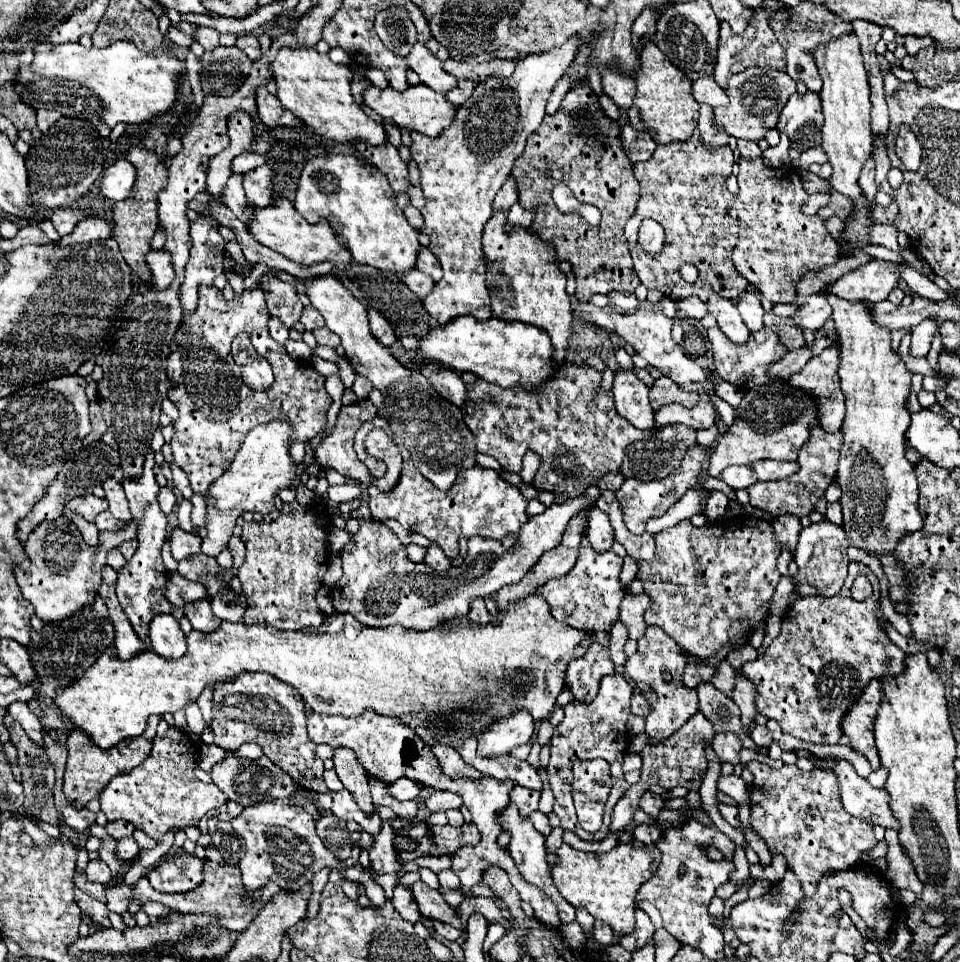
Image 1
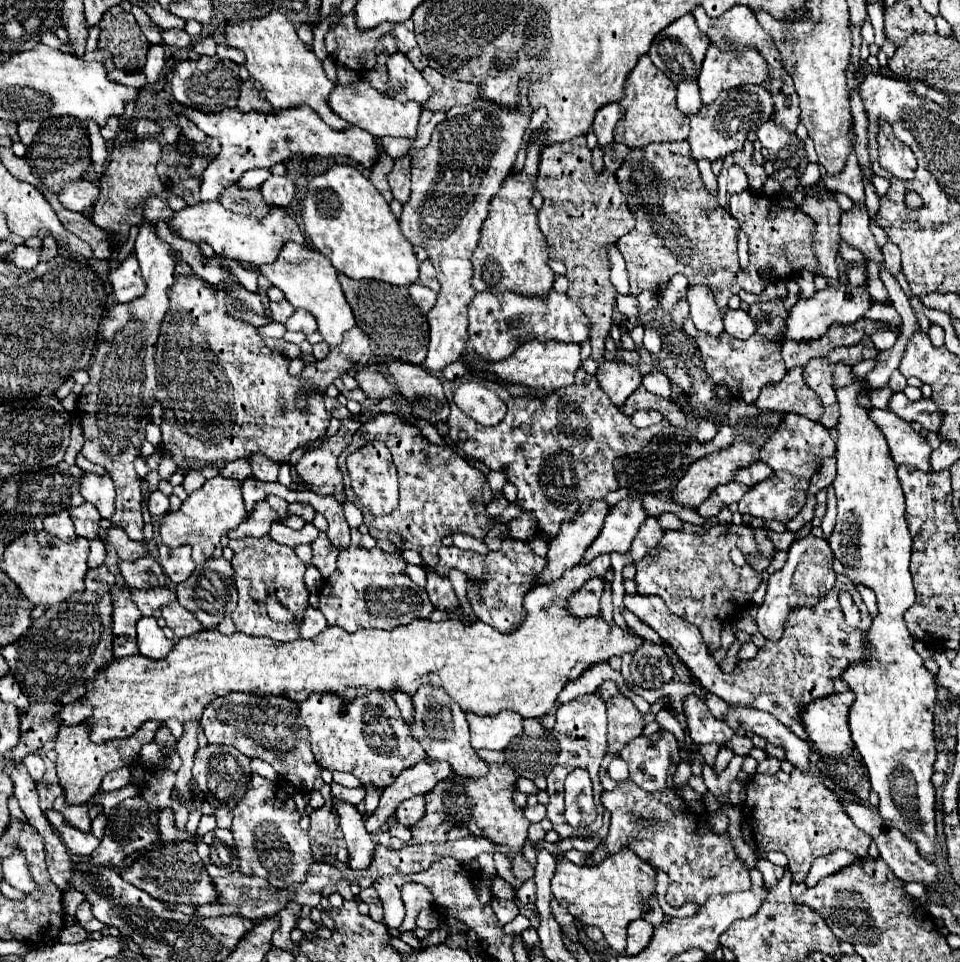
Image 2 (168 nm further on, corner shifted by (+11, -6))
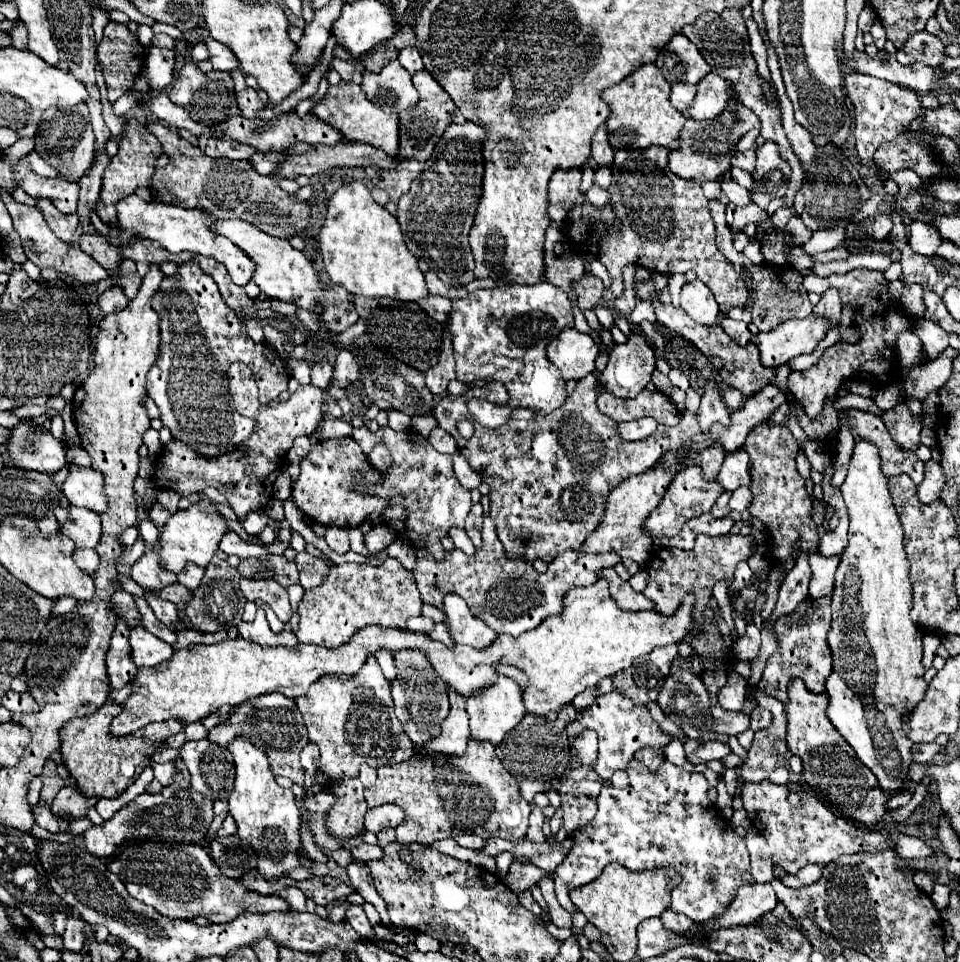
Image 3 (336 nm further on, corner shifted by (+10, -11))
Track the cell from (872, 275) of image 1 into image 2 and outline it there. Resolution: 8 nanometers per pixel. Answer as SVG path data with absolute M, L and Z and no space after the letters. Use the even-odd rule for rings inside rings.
M840 285L840 287L826 287L822 291L818 291L814 297L810 299L800 299L792 311L788 313L786 319L786 339L796 339L796 341L806 341L806 339L818 339L822 337L822 333L826 333L826 329L834 323L838 325L846 325L846 323L854 323L858 319L864 317L864 313L872 307L872 297L868 291L868 285Z

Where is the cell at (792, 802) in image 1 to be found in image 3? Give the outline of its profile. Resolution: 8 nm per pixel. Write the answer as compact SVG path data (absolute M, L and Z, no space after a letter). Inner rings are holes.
M761 780L757 784L749 782L743 786L743 808L747 810L753 826L759 830L759 834L765 836L771 858L777 866L781 866L785 872L795 874L799 868L807 864L819 864L827 866L833 858L841 854L855 854L855 852L879 852L885 848L895 850L905 860L915 858L927 858L933 854L933 850L915 836L905 836L897 832L893 826L883 830L865 830L855 824L851 824L847 818L835 816L827 804L819 802L817 798L809 796L803 788L797 790L801 796L801 806L795 808L789 804L789 788L781 784L773 784L771 780Z

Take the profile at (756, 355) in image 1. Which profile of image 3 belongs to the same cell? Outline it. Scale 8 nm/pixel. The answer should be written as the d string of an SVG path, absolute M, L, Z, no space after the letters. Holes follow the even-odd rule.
M635 278L635 292L639 296L639 300L651 300L653 302L653 310L657 314L657 322L667 326L669 330L681 334L683 338L687 338L689 342L693 342L705 356L719 356L723 362L725 362L725 368L719 372L721 376L721 382L727 384L727 386L733 386L737 388L741 394L745 396L751 396L755 392L759 392L763 386L767 386L769 378L773 378L773 372L775 370L763 370L759 366L759 350L755 350L755 344L749 344L745 348L741 348L739 344L735 344L723 330L721 326L699 326L697 322L693 322L691 318L687 318L687 314L681 310L681 308L675 308L675 306L665 306L661 304L659 300L659 288L655 286L655 282L649 278L649 280L637 280Z

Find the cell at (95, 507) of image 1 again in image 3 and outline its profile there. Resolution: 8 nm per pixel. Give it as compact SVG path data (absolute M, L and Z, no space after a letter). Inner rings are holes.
M69 506L69 518L61 526L61 534L71 538L79 548L95 548L101 538L99 514L87 508Z

